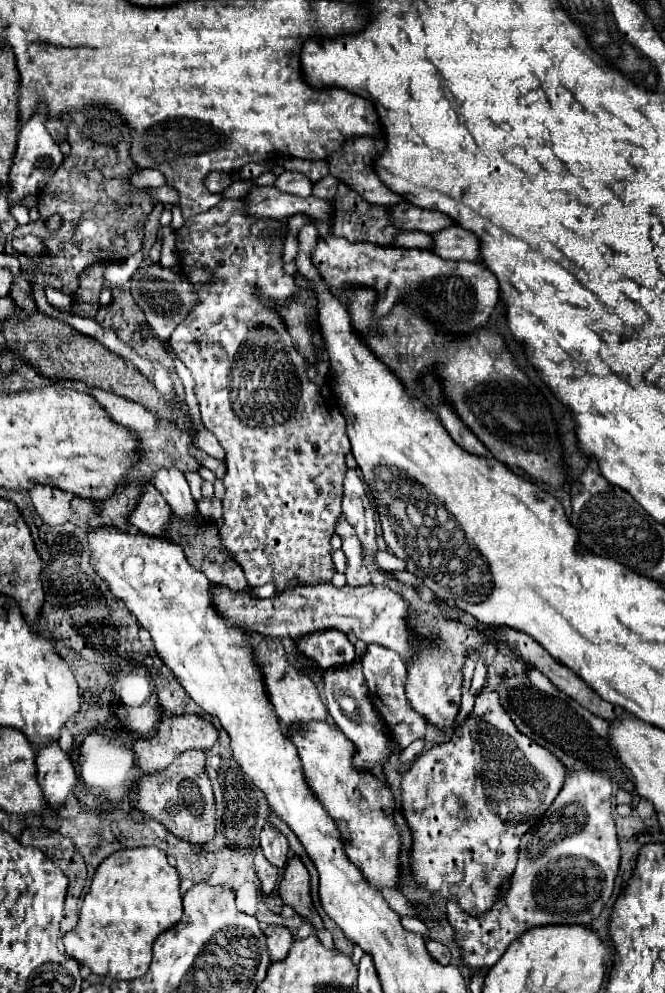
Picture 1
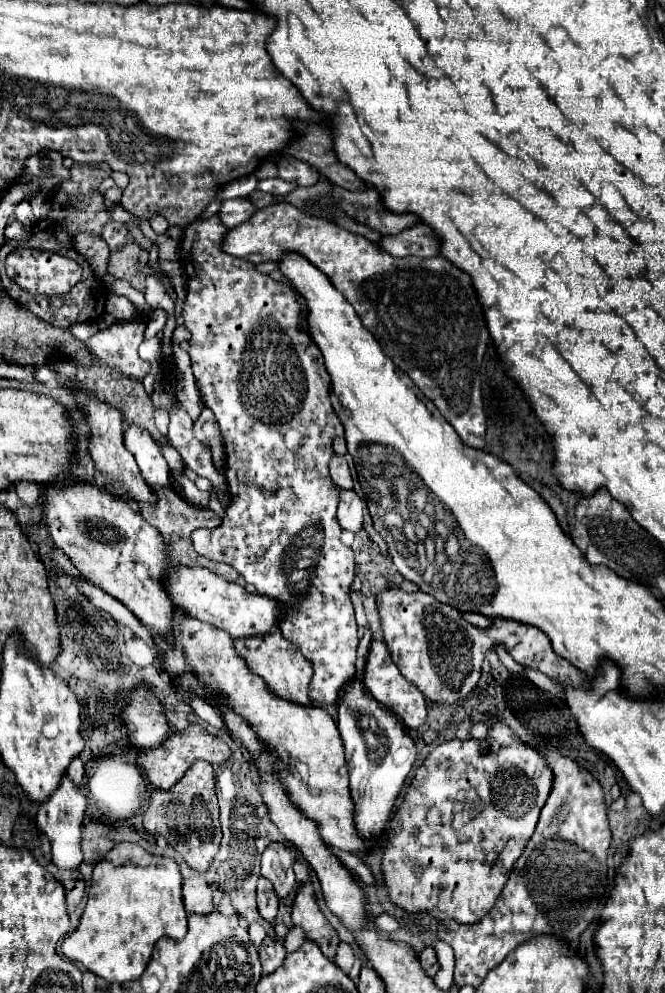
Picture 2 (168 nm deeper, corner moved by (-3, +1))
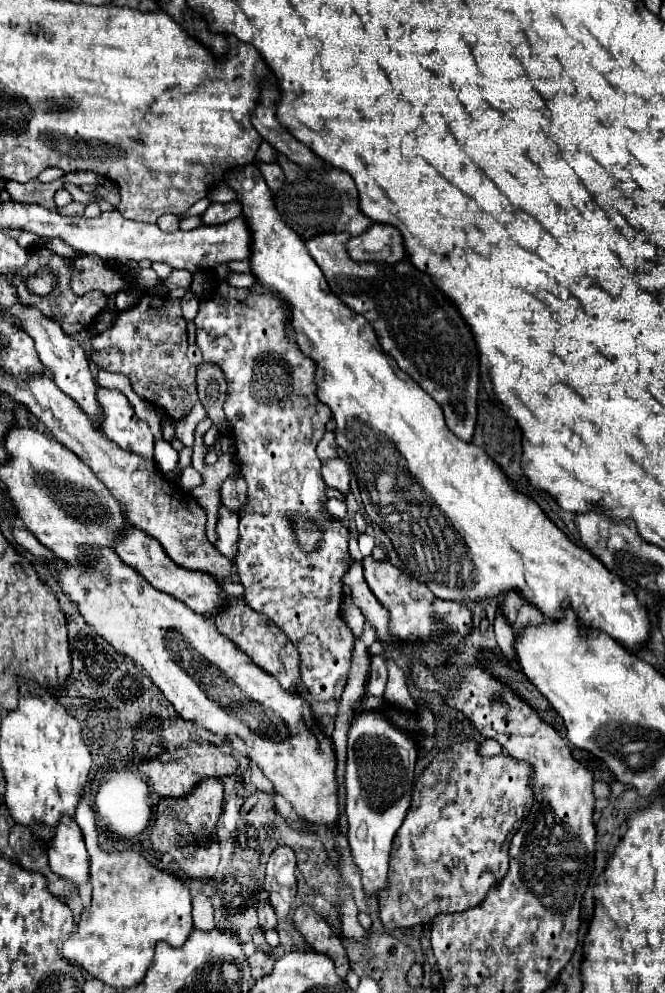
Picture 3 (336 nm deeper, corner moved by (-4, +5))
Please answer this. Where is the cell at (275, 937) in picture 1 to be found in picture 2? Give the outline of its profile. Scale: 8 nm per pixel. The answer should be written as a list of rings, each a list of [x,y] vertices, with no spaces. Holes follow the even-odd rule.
[[[267,937],[261,945],[261,951],[259,951],[259,961],[261,961],[261,969],[263,969],[263,975],[269,975],[273,973],[285,959],[285,947],[281,941],[275,941],[271,937]]]

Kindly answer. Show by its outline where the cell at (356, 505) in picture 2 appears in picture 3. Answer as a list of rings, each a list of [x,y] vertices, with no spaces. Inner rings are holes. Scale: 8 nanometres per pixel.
[[[342,459],[322,461],[322,477],[330,489],[336,489],[344,497],[348,497],[348,493],[350,493],[350,471]]]

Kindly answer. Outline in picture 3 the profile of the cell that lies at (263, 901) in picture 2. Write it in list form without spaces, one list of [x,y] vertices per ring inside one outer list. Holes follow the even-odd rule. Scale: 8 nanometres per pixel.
[[[260,903],[258,905],[258,921],[260,921],[260,925],[262,925],[264,931],[276,927],[276,913],[270,907],[270,903]]]

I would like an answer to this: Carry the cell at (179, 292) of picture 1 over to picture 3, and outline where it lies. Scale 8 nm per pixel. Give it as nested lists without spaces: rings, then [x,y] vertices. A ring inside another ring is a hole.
[[[58,237],[46,243],[45,247],[48,247],[51,251],[54,251],[56,254],[64,257],[77,258],[77,256],[81,254],[80,251],[65,244],[65,242]]]

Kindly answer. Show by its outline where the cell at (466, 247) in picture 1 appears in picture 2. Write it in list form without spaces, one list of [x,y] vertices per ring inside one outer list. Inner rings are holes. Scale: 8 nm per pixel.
[[[417,223],[409,229],[403,229],[397,235],[381,237],[377,247],[397,259],[409,257],[409,255],[433,257],[433,255],[439,255],[435,243],[437,243],[437,235],[433,235],[433,231],[429,231],[429,227]]]

